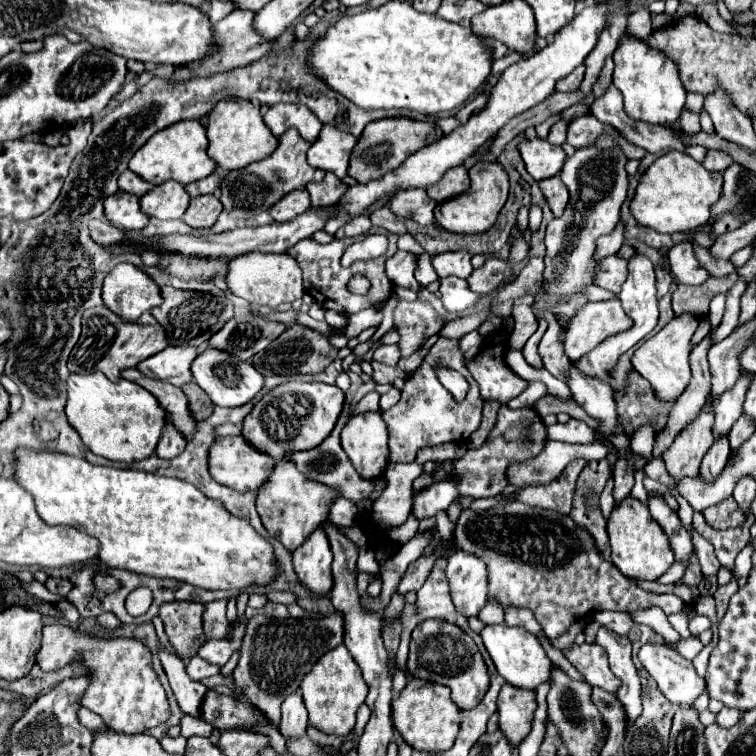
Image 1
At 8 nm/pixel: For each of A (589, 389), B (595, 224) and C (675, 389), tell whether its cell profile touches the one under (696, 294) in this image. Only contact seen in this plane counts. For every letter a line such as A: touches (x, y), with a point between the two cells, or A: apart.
A: apart
B: apart
C: touches (687, 312)

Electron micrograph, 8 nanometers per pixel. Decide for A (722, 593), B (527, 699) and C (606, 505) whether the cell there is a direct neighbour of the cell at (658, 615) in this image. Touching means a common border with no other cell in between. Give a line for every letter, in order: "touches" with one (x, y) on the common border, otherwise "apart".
A: apart
B: apart
C: apart

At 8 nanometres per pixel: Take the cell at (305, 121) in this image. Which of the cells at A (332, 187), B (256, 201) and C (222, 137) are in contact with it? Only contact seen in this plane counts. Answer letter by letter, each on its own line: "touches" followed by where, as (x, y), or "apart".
A: apart
B: touches (298, 132)
C: touches (269, 128)

